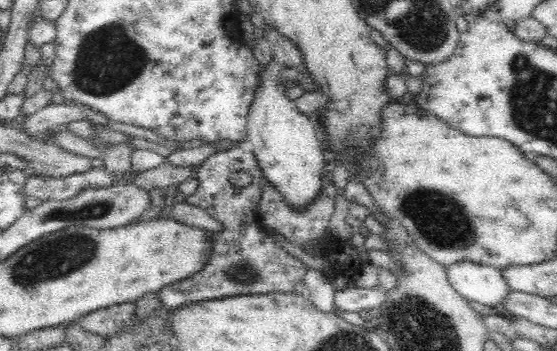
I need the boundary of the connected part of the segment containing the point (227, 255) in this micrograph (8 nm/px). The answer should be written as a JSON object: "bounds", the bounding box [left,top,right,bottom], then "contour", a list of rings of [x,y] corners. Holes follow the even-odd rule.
{"bounds":[159,147,307,309],"contour":[[[236,147],[220,150],[197,166],[196,179],[199,185],[192,195],[187,196],[186,203],[204,209],[222,227],[217,232],[211,232],[210,257],[206,265],[202,265],[202,269],[159,289],[159,297],[166,309],[175,309],[190,301],[237,295],[292,293],[296,285],[303,281],[307,265],[290,256],[260,229],[256,209],[260,201],[262,173],[255,155]],[[235,171],[250,173],[250,185],[240,189],[233,187],[230,178]]]}

